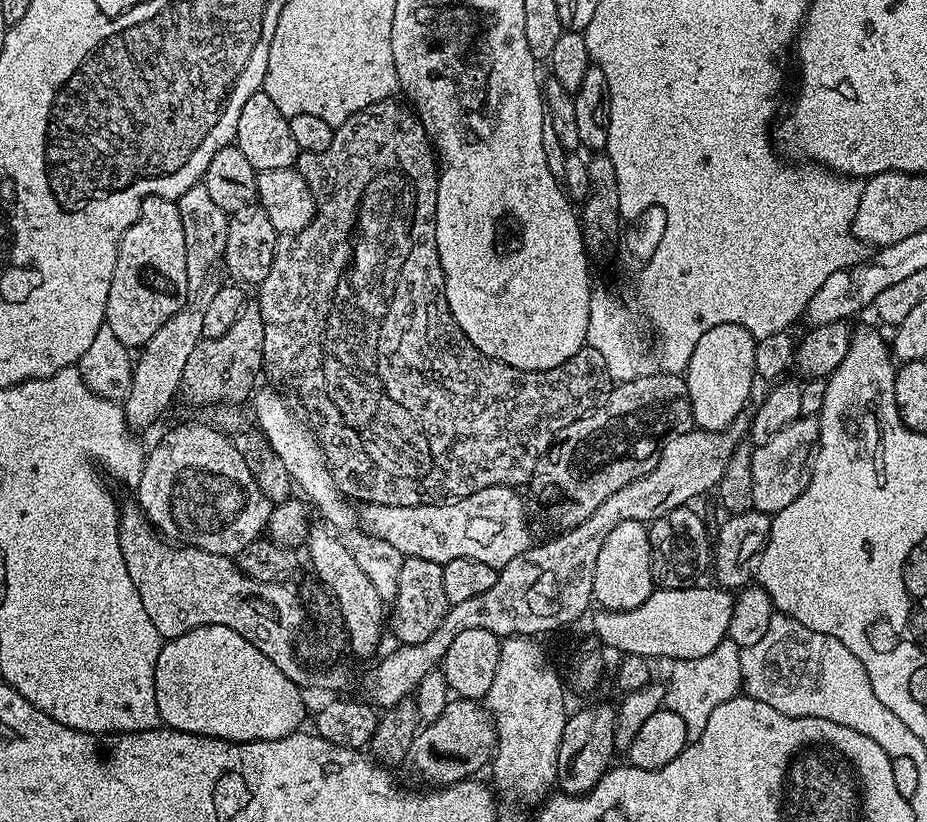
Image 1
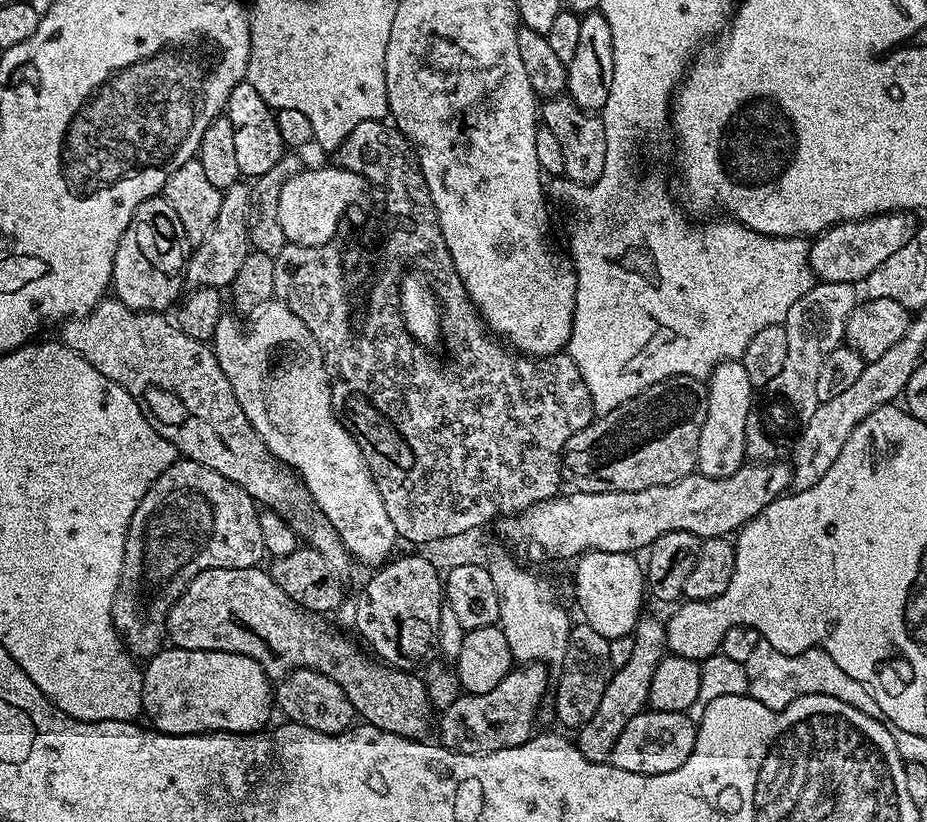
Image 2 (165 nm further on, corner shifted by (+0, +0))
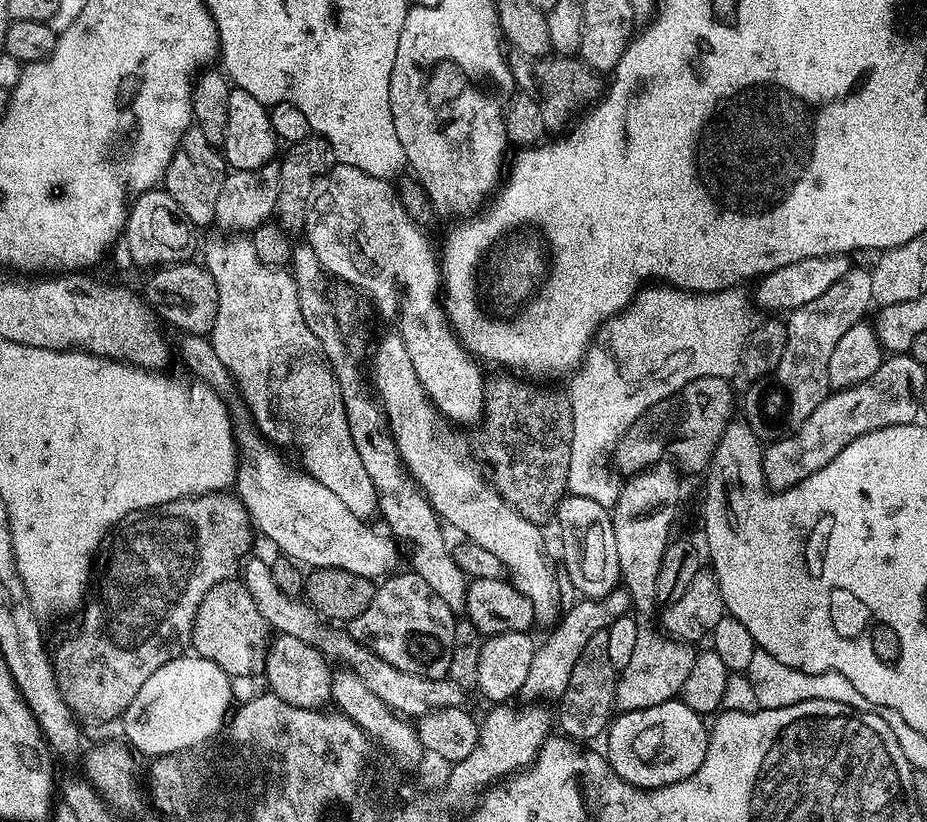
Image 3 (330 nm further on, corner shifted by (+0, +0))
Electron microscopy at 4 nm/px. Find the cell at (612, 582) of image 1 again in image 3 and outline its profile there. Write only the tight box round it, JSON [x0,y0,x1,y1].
[554,494,621,599]

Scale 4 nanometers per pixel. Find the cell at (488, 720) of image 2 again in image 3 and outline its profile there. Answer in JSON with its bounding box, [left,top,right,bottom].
[524,586,632,697]

